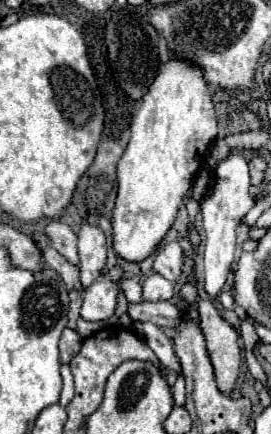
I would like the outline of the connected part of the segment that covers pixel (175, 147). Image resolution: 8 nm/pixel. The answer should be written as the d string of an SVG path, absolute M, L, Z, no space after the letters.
M168 58L162 62L154 82L148 86L148 92L142 98L142 106L130 126L128 146L118 162L118 196L112 212L112 242L114 252L120 258L140 262L156 250L172 226L182 198L190 190L196 172L204 164L208 146L218 134L216 124L216 108L212 102L212 90L204 78L204 70L198 64L182 58Z

